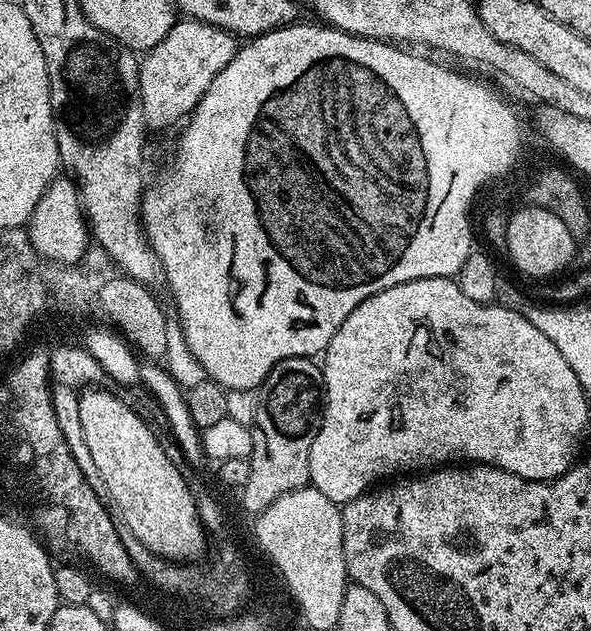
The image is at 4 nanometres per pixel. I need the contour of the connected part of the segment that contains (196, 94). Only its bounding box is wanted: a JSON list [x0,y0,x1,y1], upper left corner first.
[139,19,238,130]

